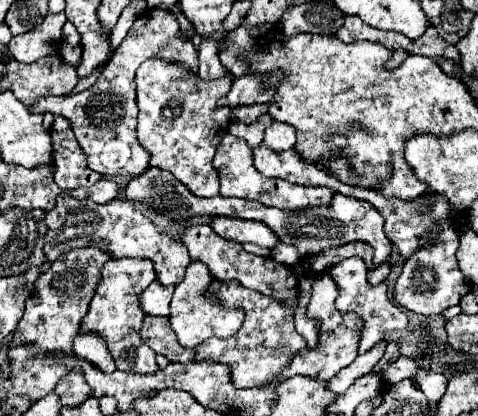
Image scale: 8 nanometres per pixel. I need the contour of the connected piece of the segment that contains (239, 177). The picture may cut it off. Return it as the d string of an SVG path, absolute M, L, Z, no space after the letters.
M229 132L223 136L221 144L217 146L213 166L215 166L219 180L221 180L221 196L225 196L225 198L237 196L237 198L261 202L263 206L281 208L281 210L297 210L297 208L307 208L307 206L327 206L327 202L331 202L331 198L333 198L333 192L323 186L299 186L299 184L291 184L281 178L263 176L253 166L253 154L251 154L249 146L241 138L235 138Z

